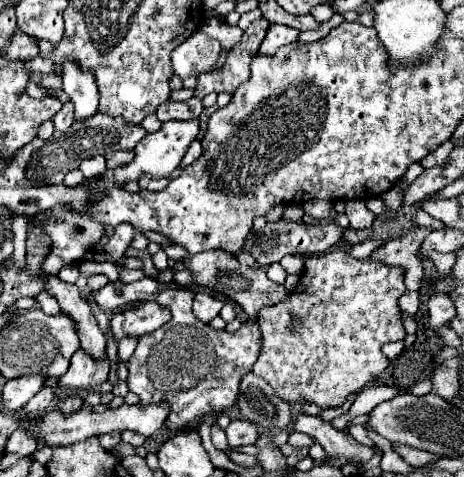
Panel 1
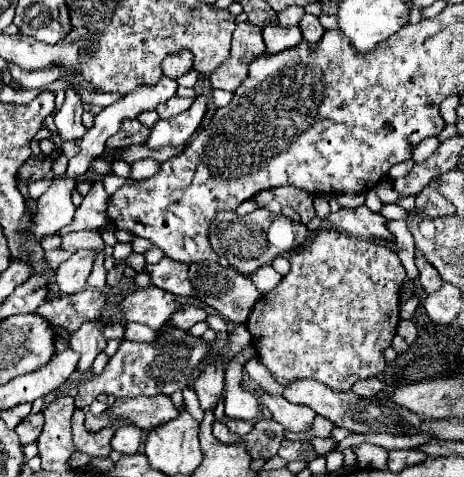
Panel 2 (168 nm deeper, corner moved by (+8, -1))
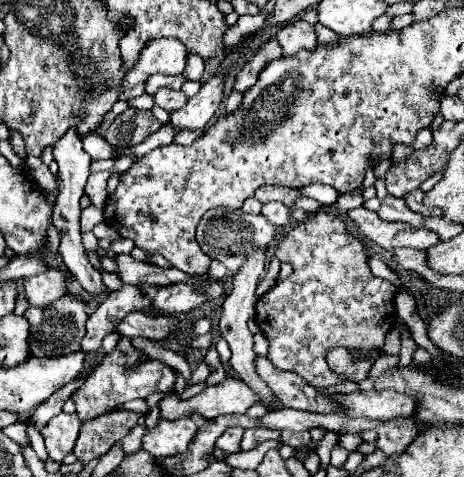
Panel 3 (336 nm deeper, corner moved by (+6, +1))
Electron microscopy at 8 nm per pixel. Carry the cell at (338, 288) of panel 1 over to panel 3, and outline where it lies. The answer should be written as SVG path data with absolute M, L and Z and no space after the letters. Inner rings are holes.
M318 212L314 216L308 216L306 222L300 222L280 240L276 256L278 260L288 262L294 268L294 274L284 282L278 282L256 302L256 324L270 342L268 358L280 370L292 370L318 388L342 384L346 376L330 370L326 362L328 350L338 346L356 352L380 350L386 334L396 324L396 308L394 308L396 286L382 278L376 278L370 272L368 266L370 256L366 254L366 246L358 238L348 234L344 222L338 220L334 214Z

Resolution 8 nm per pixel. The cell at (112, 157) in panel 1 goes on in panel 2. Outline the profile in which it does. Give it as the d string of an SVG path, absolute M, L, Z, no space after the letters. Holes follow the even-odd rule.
M96 182L88 196L82 200L82 204L76 208L74 220L70 226L58 230L58 236L64 236L74 230L98 230L106 224L106 206L108 206L108 194L102 188L102 182Z

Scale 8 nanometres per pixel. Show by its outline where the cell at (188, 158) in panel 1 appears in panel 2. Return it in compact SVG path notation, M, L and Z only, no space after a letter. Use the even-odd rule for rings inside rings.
M144 158L144 160L136 160L130 164L130 178L132 180L142 180L142 178L150 178L158 172L158 162L152 158Z

